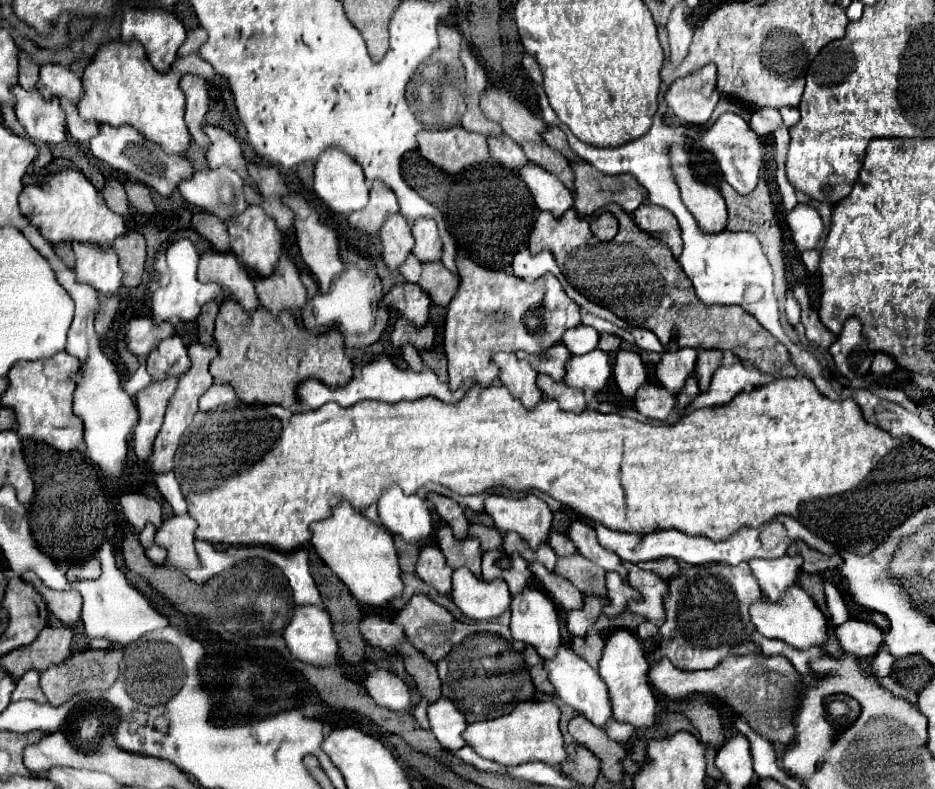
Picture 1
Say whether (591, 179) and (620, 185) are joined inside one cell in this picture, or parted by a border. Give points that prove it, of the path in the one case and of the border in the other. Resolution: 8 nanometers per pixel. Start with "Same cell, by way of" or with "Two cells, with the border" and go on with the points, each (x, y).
Same cell, by way of (605, 182)

